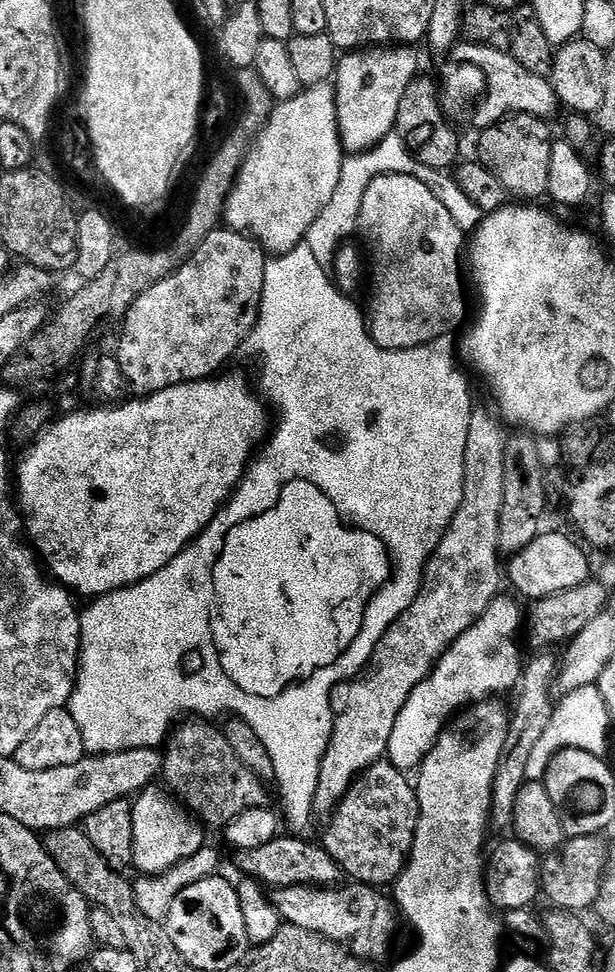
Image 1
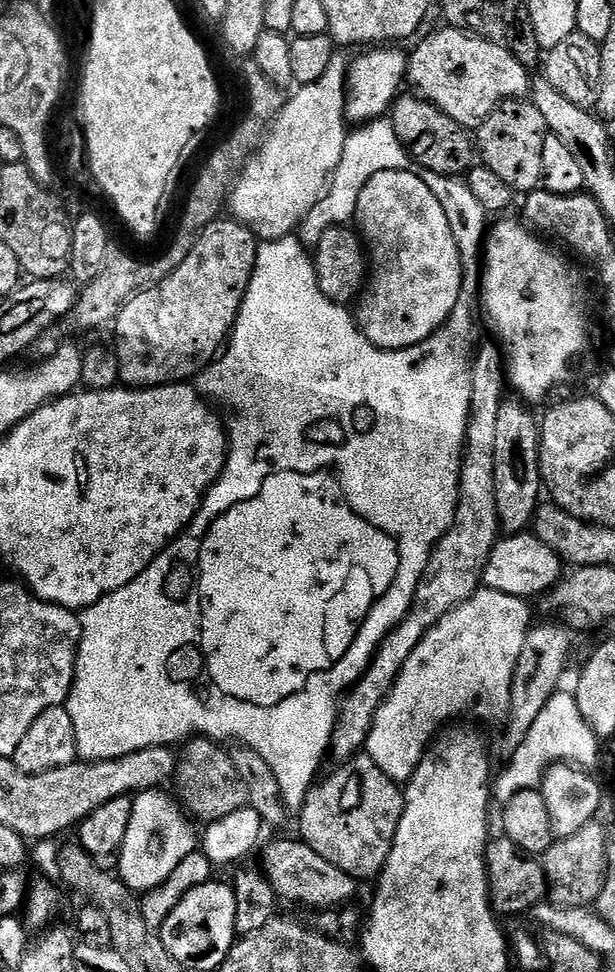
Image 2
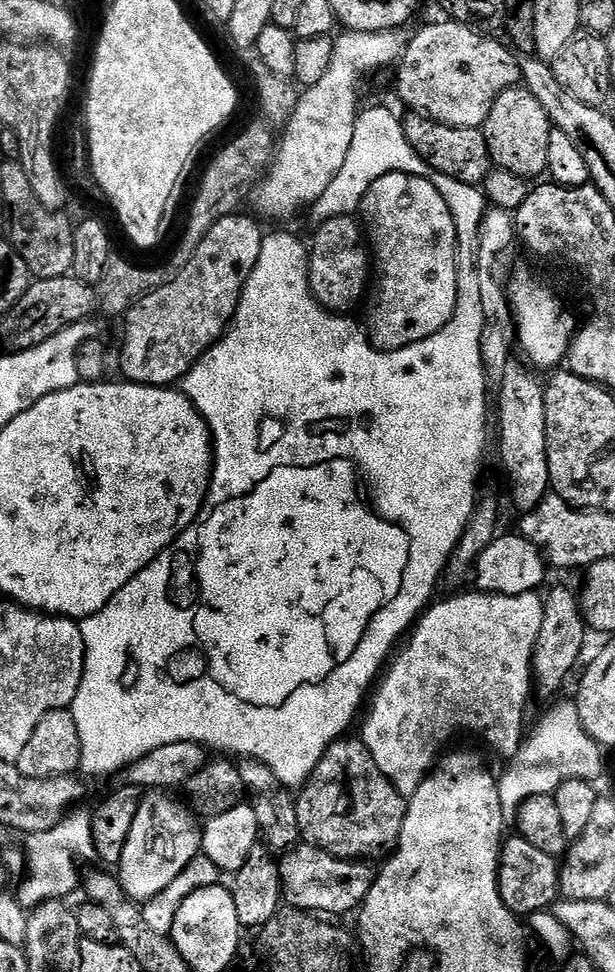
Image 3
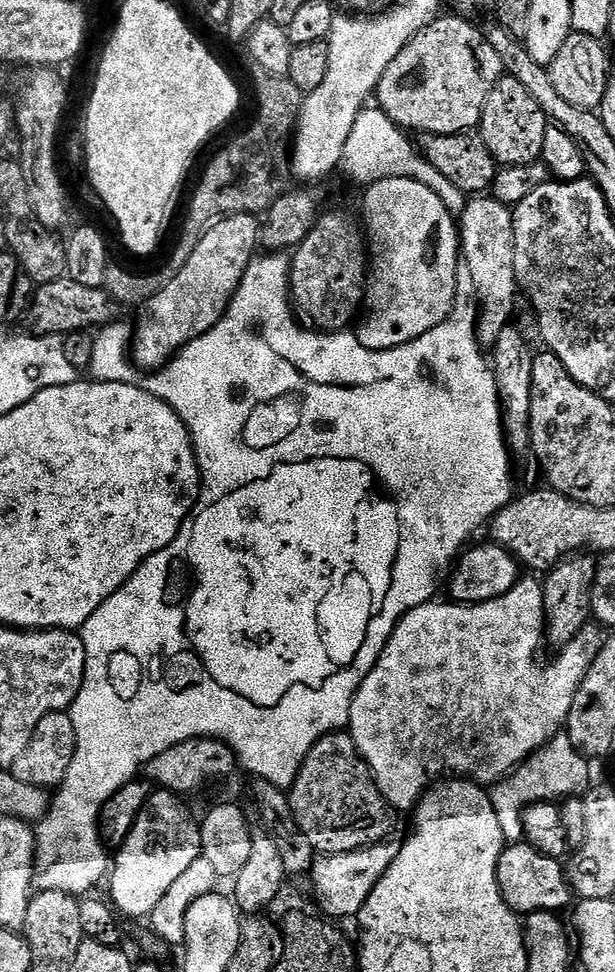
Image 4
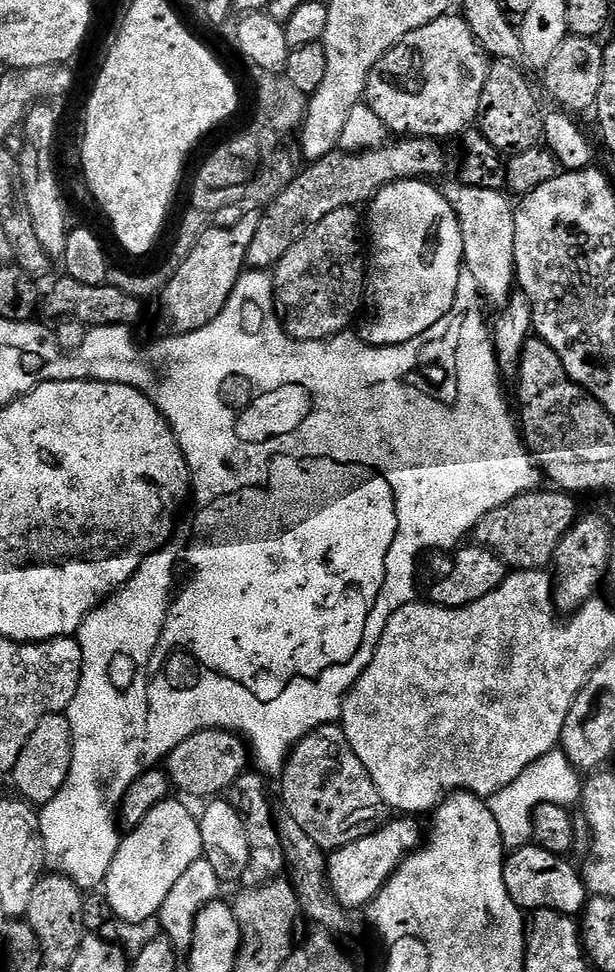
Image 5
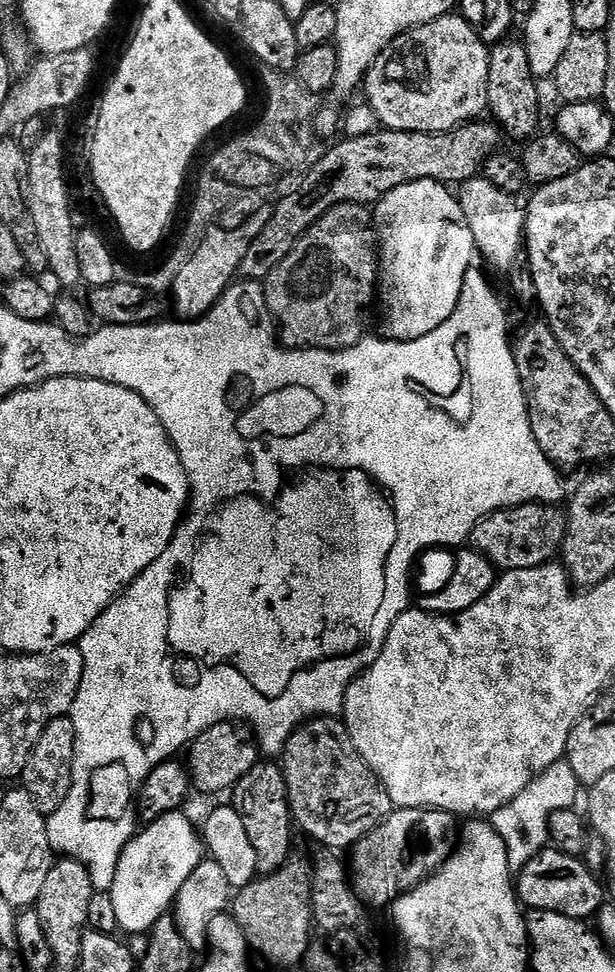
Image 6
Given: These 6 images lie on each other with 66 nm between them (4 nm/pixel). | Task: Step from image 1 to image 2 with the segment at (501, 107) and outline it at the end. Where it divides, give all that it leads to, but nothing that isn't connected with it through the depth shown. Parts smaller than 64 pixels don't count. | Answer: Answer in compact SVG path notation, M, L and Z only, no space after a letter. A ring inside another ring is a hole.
M444 26L442 28L441 32L430 33L429 36L413 50L413 52L410 52L410 55L408 56L408 75L406 77L407 87L421 99L433 104L433 106L437 108L438 112L448 115L454 120L454 122L460 124L465 130L475 130L482 126L482 122L486 122L486 118L490 118L492 111L494 111L503 100L519 100L527 97L529 93L531 93L533 77L531 75L528 76L528 74L530 74L529 69L524 67L522 62L518 62L518 58L516 58L511 50L505 47L503 43L483 40L480 39L479 36L465 34L463 31L449 26Z

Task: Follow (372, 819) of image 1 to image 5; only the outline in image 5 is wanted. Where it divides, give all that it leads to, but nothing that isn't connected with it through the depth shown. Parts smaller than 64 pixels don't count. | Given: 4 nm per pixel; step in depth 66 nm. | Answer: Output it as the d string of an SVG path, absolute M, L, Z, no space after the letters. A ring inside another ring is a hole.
M339 723L315 728L313 732L303 736L292 749L288 762L284 765L282 779L284 781L280 784L280 792L284 795L283 811L294 822L298 822L302 830L323 850L335 850L362 839L389 819L389 809L374 786L366 766L362 766L362 762L354 754Z

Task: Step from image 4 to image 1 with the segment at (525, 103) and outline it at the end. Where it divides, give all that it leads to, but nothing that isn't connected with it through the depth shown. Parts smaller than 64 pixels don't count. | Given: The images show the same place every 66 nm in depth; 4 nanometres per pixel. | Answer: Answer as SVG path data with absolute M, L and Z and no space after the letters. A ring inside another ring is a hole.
M509 114L505 120L499 120L494 126L483 129L480 136L480 155L478 160L484 168L498 178L507 195L521 196L521 201L536 202L539 196L543 197L548 191L548 179L550 178L550 150L554 143L554 135L550 129L549 121L540 120L536 116L518 116Z

